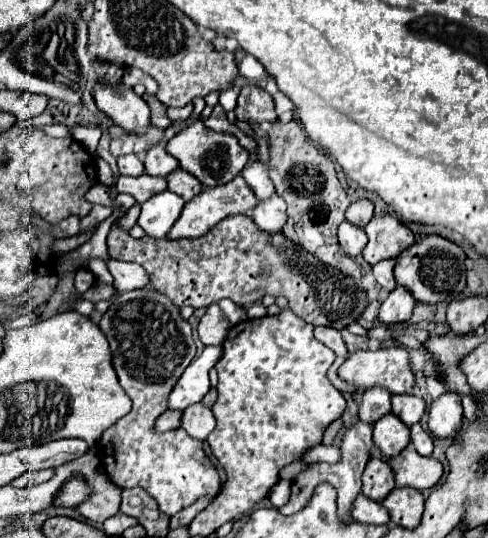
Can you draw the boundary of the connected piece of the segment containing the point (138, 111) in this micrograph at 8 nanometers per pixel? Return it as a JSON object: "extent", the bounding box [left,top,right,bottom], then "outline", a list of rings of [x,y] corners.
{"extent":[93,83,151,135],"outline":[[[97,83],[93,91],[97,107],[113,119],[115,125],[123,127],[127,133],[143,135],[151,127],[151,111],[143,97],[135,95],[131,87],[125,85],[105,85]]]}

